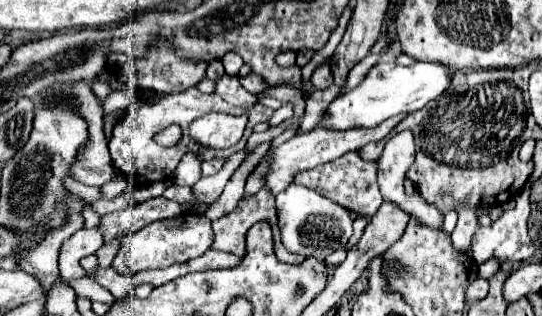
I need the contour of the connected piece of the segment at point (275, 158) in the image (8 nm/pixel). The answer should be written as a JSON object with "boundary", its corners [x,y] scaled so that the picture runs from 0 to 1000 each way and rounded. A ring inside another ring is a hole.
{"boundary":[[[732,364],[732,370],[721,370],[714,383],[707,383],[707,396],[692,402],[692,408],[640,408],[640,415],[603,415],[603,408],[577,408],[570,421],[559,421],[559,427],[544,427],[541,440],[533,440],[530,453],[507,465],[500,484],[496,484],[496,541],[493,554],[485,560],[485,585],[504,611],[511,617],[518,598],[526,598],[530,585],[541,579],[541,560],[563,535],[577,535],[585,522],[596,522],[596,516],[607,516],[607,509],[618,509],[625,503],[629,491],[644,484],[644,478],[662,478],[670,459],[685,453],[685,446],[703,446],[707,434],[714,434],[721,421],[721,408],[744,377],[747,364]]]}

